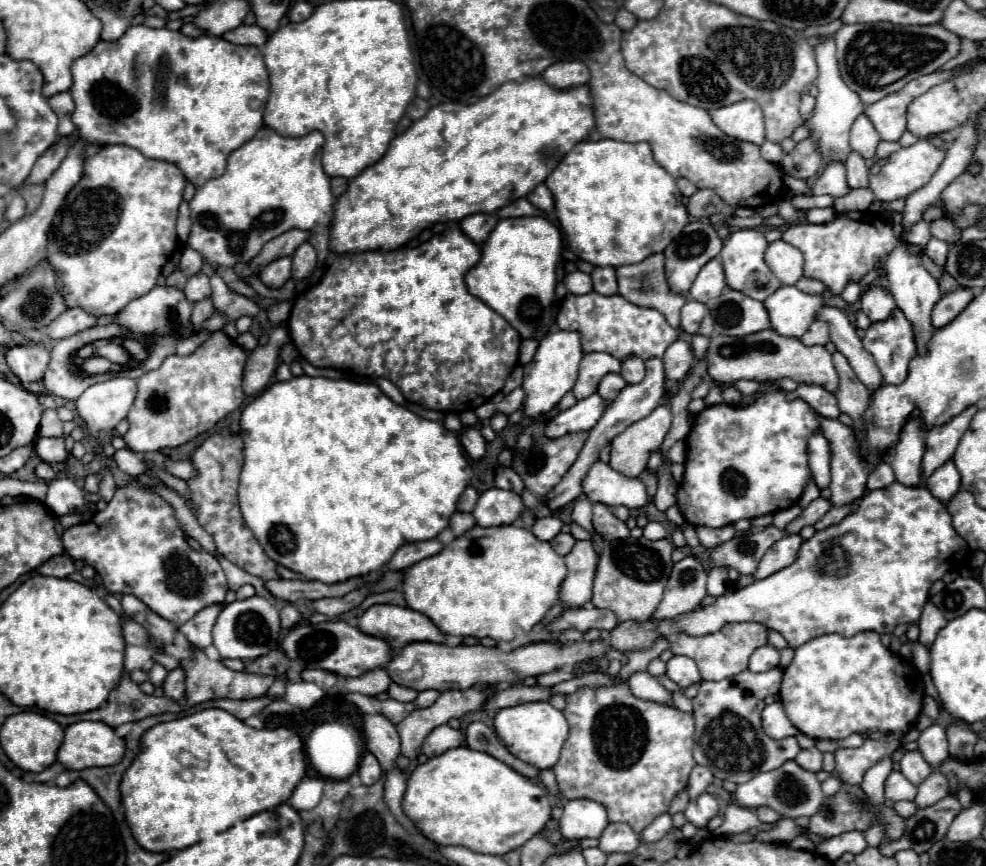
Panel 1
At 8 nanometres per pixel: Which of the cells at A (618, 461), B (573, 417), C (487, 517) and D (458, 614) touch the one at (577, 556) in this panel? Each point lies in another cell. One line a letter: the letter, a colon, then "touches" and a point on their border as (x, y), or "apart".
A: apart
B: apart
C: apart
D: touches (564, 578)

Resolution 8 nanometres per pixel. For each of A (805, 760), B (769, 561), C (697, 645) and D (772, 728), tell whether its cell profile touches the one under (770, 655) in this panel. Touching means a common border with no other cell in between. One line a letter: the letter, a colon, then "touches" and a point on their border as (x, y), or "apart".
A: apart
B: apart
C: touches (753, 652)
D: apart

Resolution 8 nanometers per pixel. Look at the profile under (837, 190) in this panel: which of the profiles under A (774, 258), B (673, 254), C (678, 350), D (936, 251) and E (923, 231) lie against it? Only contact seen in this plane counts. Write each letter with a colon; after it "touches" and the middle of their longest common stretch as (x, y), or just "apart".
A: apart
B: apart
C: apart
D: apart
E: apart

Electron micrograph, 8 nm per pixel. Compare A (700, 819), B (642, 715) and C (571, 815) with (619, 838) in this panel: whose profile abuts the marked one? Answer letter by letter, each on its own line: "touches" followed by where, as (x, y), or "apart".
A: apart
B: touches (627, 824)
C: touches (603, 829)

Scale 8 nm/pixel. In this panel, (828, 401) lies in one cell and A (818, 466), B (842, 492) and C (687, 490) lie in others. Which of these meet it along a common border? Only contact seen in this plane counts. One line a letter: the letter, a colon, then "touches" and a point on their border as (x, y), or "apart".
A: apart
B: touches (827, 417)
C: touches (807, 404)

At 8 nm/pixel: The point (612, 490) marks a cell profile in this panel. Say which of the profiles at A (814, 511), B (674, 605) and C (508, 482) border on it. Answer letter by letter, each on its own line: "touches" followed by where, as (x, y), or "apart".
A: apart
B: apart
C: apart

